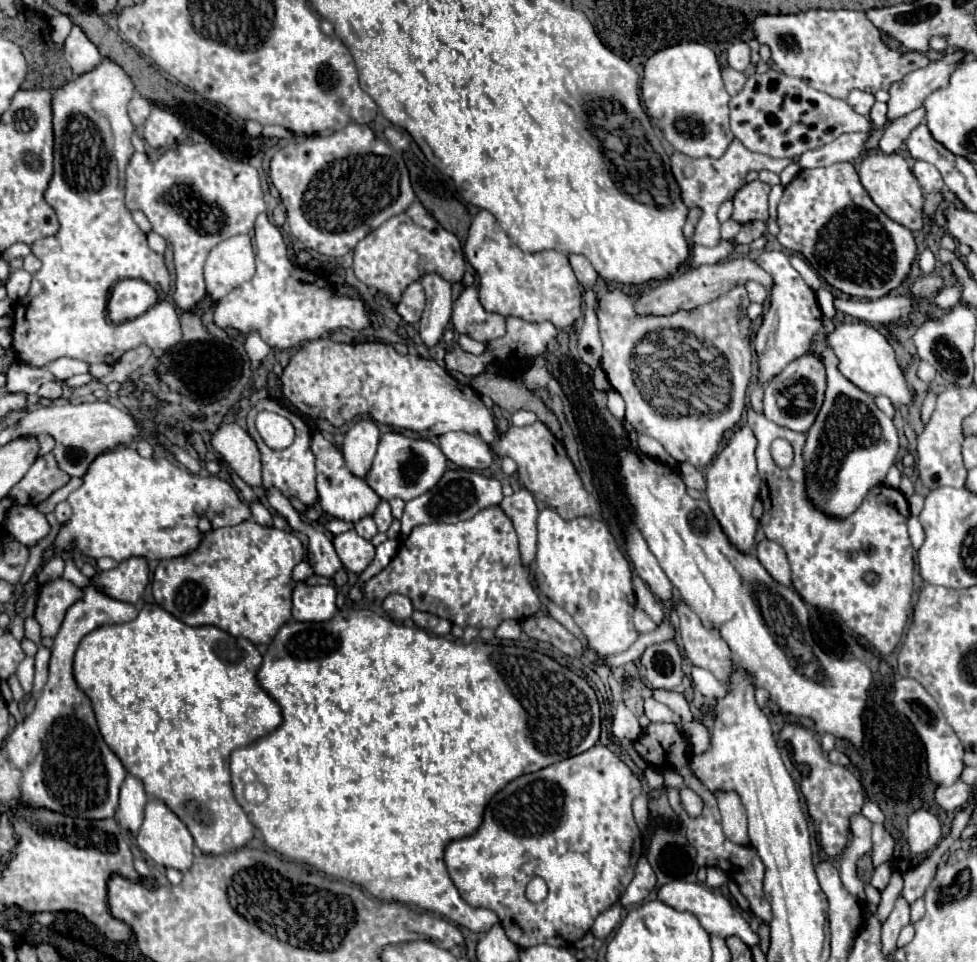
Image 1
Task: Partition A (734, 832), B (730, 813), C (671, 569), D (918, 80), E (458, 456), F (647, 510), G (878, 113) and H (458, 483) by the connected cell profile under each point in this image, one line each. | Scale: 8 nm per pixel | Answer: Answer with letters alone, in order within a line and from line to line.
A B
C F
D
E
G
H

